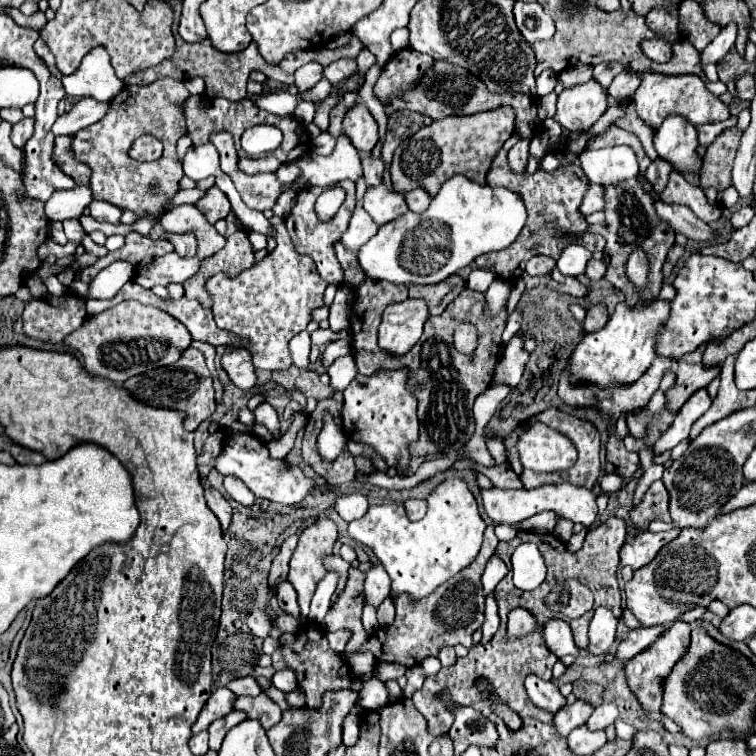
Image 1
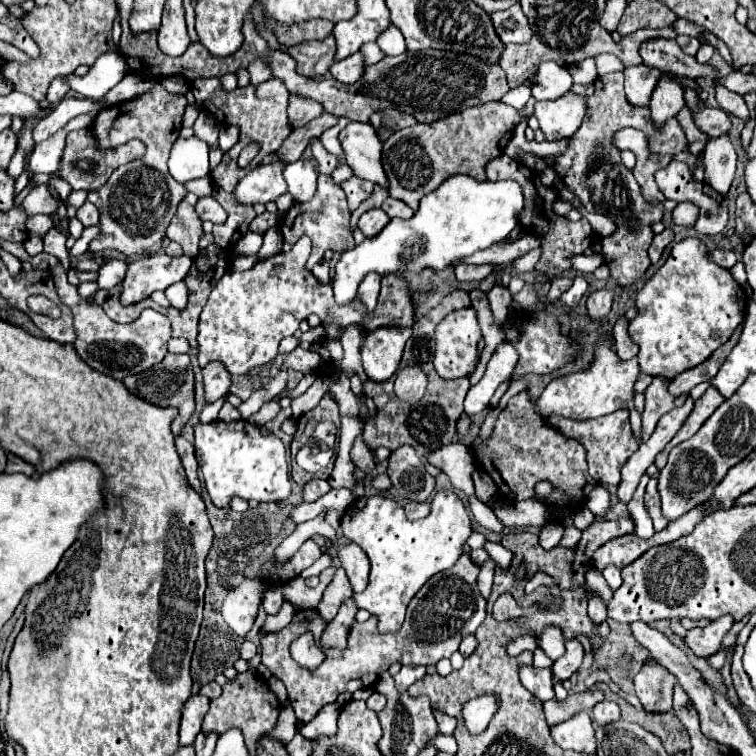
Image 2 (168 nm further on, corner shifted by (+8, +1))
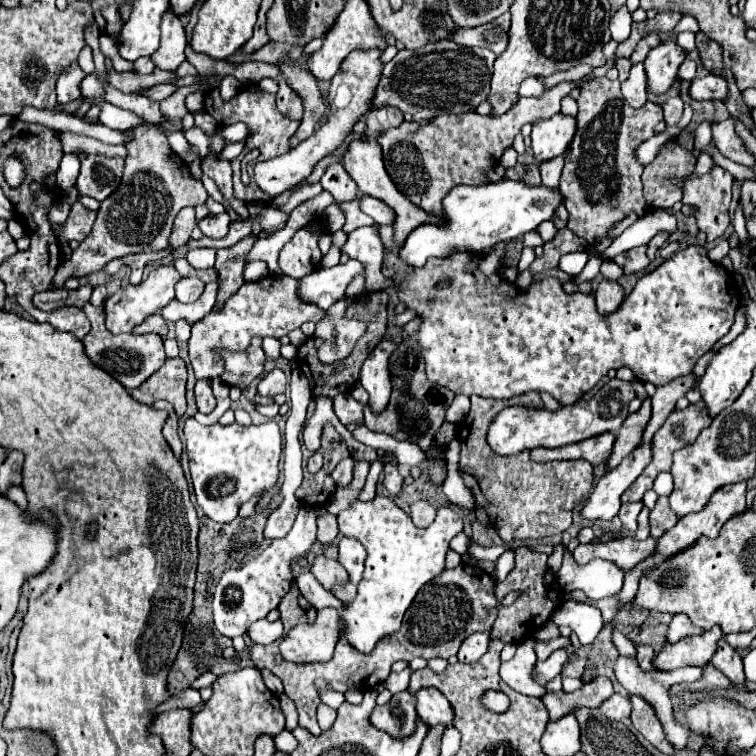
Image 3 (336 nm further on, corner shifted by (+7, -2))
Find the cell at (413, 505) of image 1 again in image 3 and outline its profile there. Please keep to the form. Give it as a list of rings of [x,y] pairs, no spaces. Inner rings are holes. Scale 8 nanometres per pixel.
[[[413,502],[411,504],[411,520],[419,528],[429,526],[435,520],[435,512],[437,510],[431,504],[427,504],[427,502]]]

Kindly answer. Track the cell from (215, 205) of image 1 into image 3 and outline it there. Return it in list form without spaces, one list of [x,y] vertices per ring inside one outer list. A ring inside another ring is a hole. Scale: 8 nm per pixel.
[[[209,214],[205,220],[199,222],[199,228],[203,232],[203,236],[209,236],[209,238],[225,238],[227,236],[227,230],[229,230],[229,214],[219,214],[219,216],[213,216]]]

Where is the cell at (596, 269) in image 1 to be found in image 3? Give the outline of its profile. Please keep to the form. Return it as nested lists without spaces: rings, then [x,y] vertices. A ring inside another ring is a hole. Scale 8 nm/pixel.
[[[605,260],[605,262],[601,264],[601,274],[603,274],[605,278],[609,278],[609,280],[619,280],[619,278],[623,276],[623,268],[621,268],[619,264],[615,264],[613,260]]]

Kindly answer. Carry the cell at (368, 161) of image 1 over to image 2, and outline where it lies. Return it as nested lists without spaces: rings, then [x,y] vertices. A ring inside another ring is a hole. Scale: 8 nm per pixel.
[[[350,177],[350,179],[346,179],[344,183],[342,183],[342,187],[344,187],[344,193],[346,193],[346,197],[348,197],[348,207],[350,207],[350,211],[356,211],[358,209],[358,205],[366,199],[366,197],[370,197],[370,193],[372,193],[372,183],[370,181],[366,181],[366,179],[360,179],[360,177]]]

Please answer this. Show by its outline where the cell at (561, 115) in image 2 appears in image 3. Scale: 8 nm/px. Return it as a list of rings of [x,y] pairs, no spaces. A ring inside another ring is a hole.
[[[557,114],[553,120],[543,120],[533,126],[531,150],[537,162],[547,162],[561,156],[575,134],[575,118]]]

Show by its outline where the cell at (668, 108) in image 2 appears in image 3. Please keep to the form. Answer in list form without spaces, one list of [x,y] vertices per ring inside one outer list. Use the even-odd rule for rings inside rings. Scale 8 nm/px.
[[[673,38],[661,40],[659,46],[649,50],[649,56],[645,58],[649,90],[655,94],[665,94],[677,78],[677,70],[685,56],[687,52]]]

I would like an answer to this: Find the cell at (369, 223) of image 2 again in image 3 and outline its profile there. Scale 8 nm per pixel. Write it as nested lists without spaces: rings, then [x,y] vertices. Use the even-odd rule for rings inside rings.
[[[375,226],[357,228],[347,236],[345,246],[341,246],[341,254],[347,254],[353,260],[359,260],[365,266],[367,292],[385,290],[389,286],[389,280],[381,274],[381,262],[383,262],[383,244],[375,230]]]

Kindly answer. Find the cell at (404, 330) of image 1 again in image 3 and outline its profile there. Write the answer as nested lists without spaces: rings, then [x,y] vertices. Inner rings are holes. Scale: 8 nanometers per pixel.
[[[381,340],[377,348],[369,354],[361,368],[359,382],[369,392],[369,406],[373,414],[379,414],[391,396],[391,378],[389,378],[389,356],[395,350],[395,342]]]

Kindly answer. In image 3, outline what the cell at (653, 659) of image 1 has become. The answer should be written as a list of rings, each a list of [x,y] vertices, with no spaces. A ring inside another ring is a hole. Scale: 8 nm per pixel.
[[[631,696],[633,712],[631,712],[631,724],[635,730],[639,730],[647,742],[651,742],[657,750],[663,754],[673,754],[669,744],[665,744],[665,734],[661,734],[661,724],[657,724],[657,718],[653,716],[653,708],[645,704],[645,700],[637,700],[637,696]]]

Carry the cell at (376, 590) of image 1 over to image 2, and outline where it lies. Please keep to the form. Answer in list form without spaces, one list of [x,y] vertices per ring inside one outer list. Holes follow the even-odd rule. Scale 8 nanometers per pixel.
[[[338,543],[338,557],[342,561],[342,567],[348,573],[352,589],[366,589],[368,575],[370,575],[370,561],[366,553],[354,543],[348,543],[348,545]]]

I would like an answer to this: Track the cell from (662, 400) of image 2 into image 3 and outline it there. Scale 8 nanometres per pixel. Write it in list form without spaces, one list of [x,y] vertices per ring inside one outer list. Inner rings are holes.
[[[649,398],[643,400],[641,408],[635,412],[635,414],[629,414],[625,418],[625,422],[621,424],[619,432],[617,432],[617,438],[615,438],[615,444],[613,444],[613,450],[611,450],[611,456],[607,460],[607,470],[611,470],[613,466],[617,466],[629,452],[633,452],[637,446],[639,446],[639,440],[643,436],[643,430],[645,430],[645,424],[649,422],[649,412],[651,404],[649,404]]]

